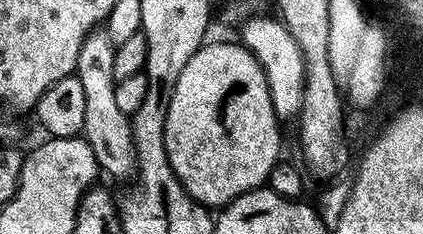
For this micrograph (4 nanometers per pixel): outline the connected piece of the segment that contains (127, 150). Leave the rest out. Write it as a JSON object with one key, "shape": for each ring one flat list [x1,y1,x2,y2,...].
{"shape":[[93,30,82,42,82,50,78,50,78,62,74,74,78,82,82,82,82,90,86,97,86,122,82,139,90,146,90,150,94,150,94,158,100,164,101,173,109,172,114,179,124,180,136,171,136,151,131,119,122,114,122,109,114,99,116,47,104,30]]}

